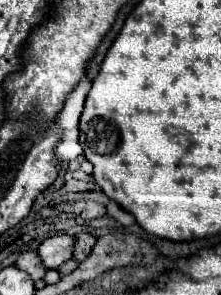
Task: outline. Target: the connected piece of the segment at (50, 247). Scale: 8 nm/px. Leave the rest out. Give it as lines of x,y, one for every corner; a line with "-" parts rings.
55,235
55,237
47,237
37,253
41,257
41,263
47,267
47,269
57,269
59,265
63,265
65,261
71,259
71,253
73,253
73,243
75,243
75,237
71,235

